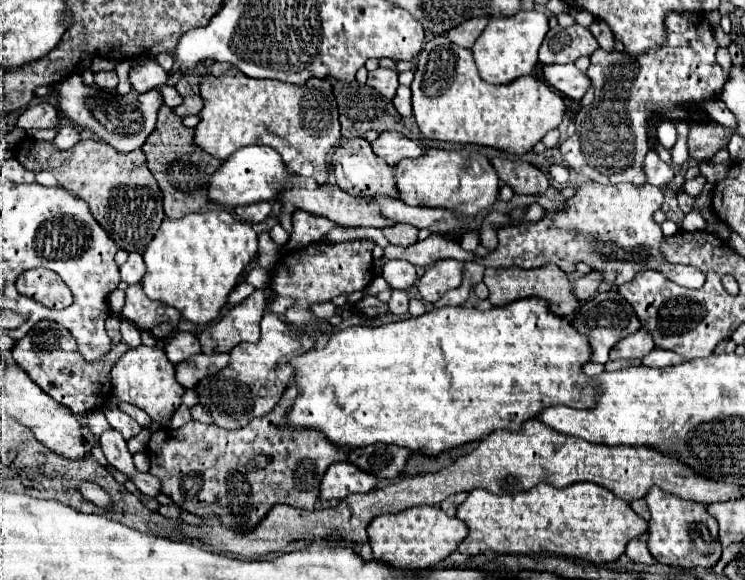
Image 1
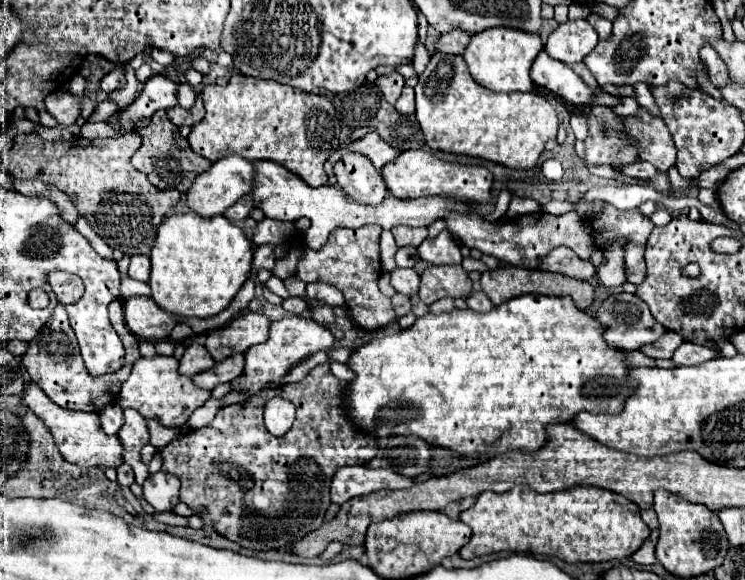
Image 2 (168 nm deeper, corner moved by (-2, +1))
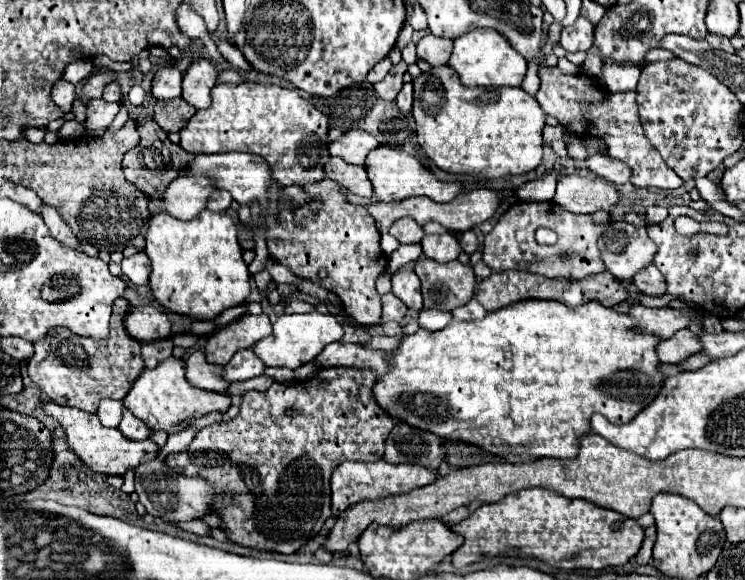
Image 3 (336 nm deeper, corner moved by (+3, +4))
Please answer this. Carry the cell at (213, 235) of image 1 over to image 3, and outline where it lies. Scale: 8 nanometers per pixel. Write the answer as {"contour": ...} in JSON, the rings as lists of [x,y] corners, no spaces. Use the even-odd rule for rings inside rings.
{"contour":[[[206,210],[190,222],[172,218],[168,212],[156,214],[146,232],[144,252],[152,262],[148,282],[152,294],[170,312],[210,320],[222,310],[242,304],[250,294],[248,266],[242,258],[236,226],[228,214]]]}

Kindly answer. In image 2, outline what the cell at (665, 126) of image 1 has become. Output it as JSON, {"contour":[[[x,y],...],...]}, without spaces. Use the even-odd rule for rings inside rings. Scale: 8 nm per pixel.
{"contour":[[[633,83],[631,85],[635,89],[635,99],[641,107],[645,107],[647,111],[651,111],[653,115],[659,115],[659,109],[655,107],[655,101],[651,99],[651,91],[649,91],[649,85],[647,83]]]}

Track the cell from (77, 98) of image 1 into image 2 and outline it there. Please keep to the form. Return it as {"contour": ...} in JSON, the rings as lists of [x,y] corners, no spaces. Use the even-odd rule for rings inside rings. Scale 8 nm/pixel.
{"contour":[[[153,75],[135,103],[117,113],[117,127],[121,133],[143,127],[143,123],[151,121],[151,115],[163,107],[177,105],[177,83],[165,75]]]}

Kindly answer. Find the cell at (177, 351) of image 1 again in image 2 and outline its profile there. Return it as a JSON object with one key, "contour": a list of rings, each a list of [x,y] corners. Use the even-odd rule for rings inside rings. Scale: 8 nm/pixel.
{"contour":[[[193,343],[193,345],[189,345],[189,347],[185,349],[185,355],[183,355],[181,365],[179,365],[179,373],[181,373],[181,375],[187,375],[187,377],[193,377],[193,375],[197,375],[197,373],[201,373],[201,371],[211,369],[213,365],[215,365],[215,361],[213,361],[213,357],[207,353],[207,349],[205,349],[203,345]]]}

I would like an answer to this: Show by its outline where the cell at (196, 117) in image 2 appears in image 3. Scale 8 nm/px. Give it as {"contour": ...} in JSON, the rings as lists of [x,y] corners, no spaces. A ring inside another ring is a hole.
{"contour":[[[182,98],[158,100],[156,110],[154,110],[154,120],[164,132],[178,132],[188,124],[194,112],[196,110],[190,104],[186,104],[186,100]]]}

